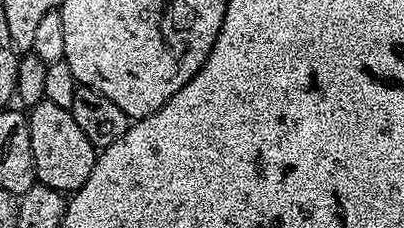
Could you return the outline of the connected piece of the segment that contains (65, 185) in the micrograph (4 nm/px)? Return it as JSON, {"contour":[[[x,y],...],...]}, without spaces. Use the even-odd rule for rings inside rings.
{"contour":[[[44,99],[28,109],[27,115],[31,126],[31,154],[35,154],[38,181],[51,186],[57,192],[66,194],[78,192],[83,182],[91,178],[98,149],[94,148],[87,134],[79,130],[79,125],[68,108],[55,106],[55,102]]]}

